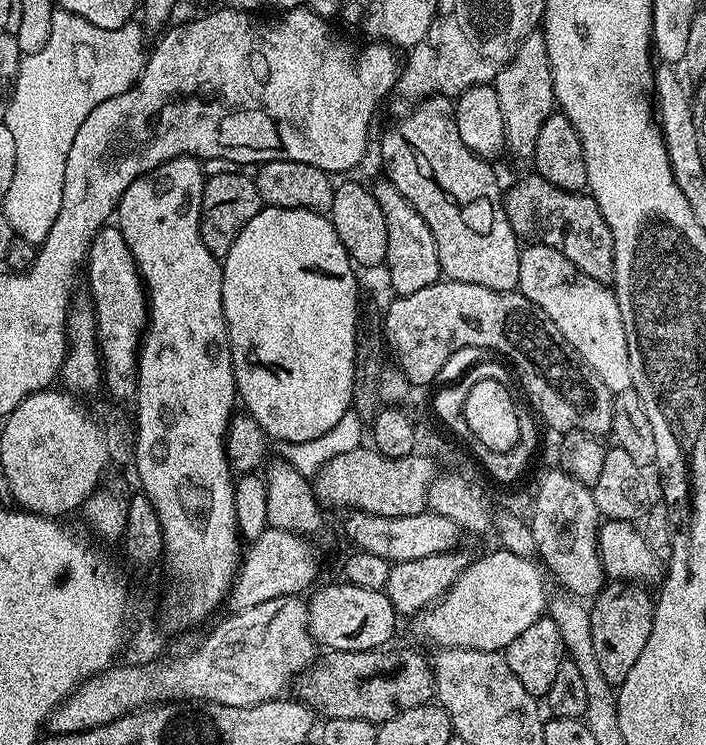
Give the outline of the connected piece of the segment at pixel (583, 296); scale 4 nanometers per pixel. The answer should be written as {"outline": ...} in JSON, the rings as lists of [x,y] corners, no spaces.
{"outline":[[[528,244],[521,251],[520,265],[518,266],[519,292],[530,302],[534,302],[562,330],[562,338],[570,342],[570,346],[575,350],[576,355],[602,378],[602,382],[612,393],[625,391],[631,388],[630,378],[630,350],[626,346],[626,330],[622,326],[622,310],[618,310],[616,293],[607,284],[600,284],[594,278],[582,274],[578,266],[574,266],[558,250],[554,250],[545,244]]]}

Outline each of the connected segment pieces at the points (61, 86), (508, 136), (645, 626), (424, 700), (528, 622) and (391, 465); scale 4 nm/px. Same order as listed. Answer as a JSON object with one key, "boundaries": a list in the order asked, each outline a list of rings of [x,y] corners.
{"boundaries":[[[[56,10],[46,46],[38,54],[21,59],[8,113],[2,118],[10,134],[14,134],[16,155],[14,179],[10,190],[6,190],[2,214],[19,239],[39,246],[50,234],[50,226],[54,226],[54,218],[62,210],[66,154],[70,154],[74,134],[78,134],[78,126],[86,122],[86,114],[94,106],[134,87],[146,59],[143,30],[136,22],[118,30],[102,30],[86,22],[86,18]]],[[[539,31],[530,33],[520,43],[512,61],[497,74],[494,87],[498,94],[498,106],[502,108],[505,149],[516,156],[530,158],[538,142],[538,130],[542,130],[542,122],[552,115],[556,98],[552,89],[552,67],[546,54],[546,42]]],[[[613,580],[605,583],[588,608],[595,657],[598,658],[602,678],[613,686],[620,685],[626,674],[630,674],[630,666],[638,662],[638,654],[646,650],[646,642],[650,638],[654,600],[651,595],[648,597],[644,588],[647,587],[631,580]]],[[[400,648],[397,652],[388,651],[325,651],[307,672],[296,677],[295,699],[308,705],[313,713],[320,715],[321,712],[321,717],[330,720],[362,718],[377,726],[394,718],[402,710],[429,703],[436,690],[429,657],[415,652],[412,648]]],[[[501,546],[496,550],[497,552],[488,552],[478,560],[473,559],[443,597],[431,608],[425,608],[419,613],[415,621],[416,628],[420,632],[428,632],[429,642],[436,644],[432,646],[437,649],[465,648],[503,652],[510,646],[510,642],[514,642],[514,638],[518,638],[518,634],[523,634],[529,626],[534,626],[534,622],[538,622],[545,615],[550,601],[550,593],[548,594],[548,588],[544,585],[545,569],[535,559],[519,557]]],[[[371,446],[340,454],[326,462],[314,477],[316,499],[328,510],[344,508],[386,518],[418,514],[428,508],[428,491],[438,475],[435,462],[420,455],[390,458]]]]}

